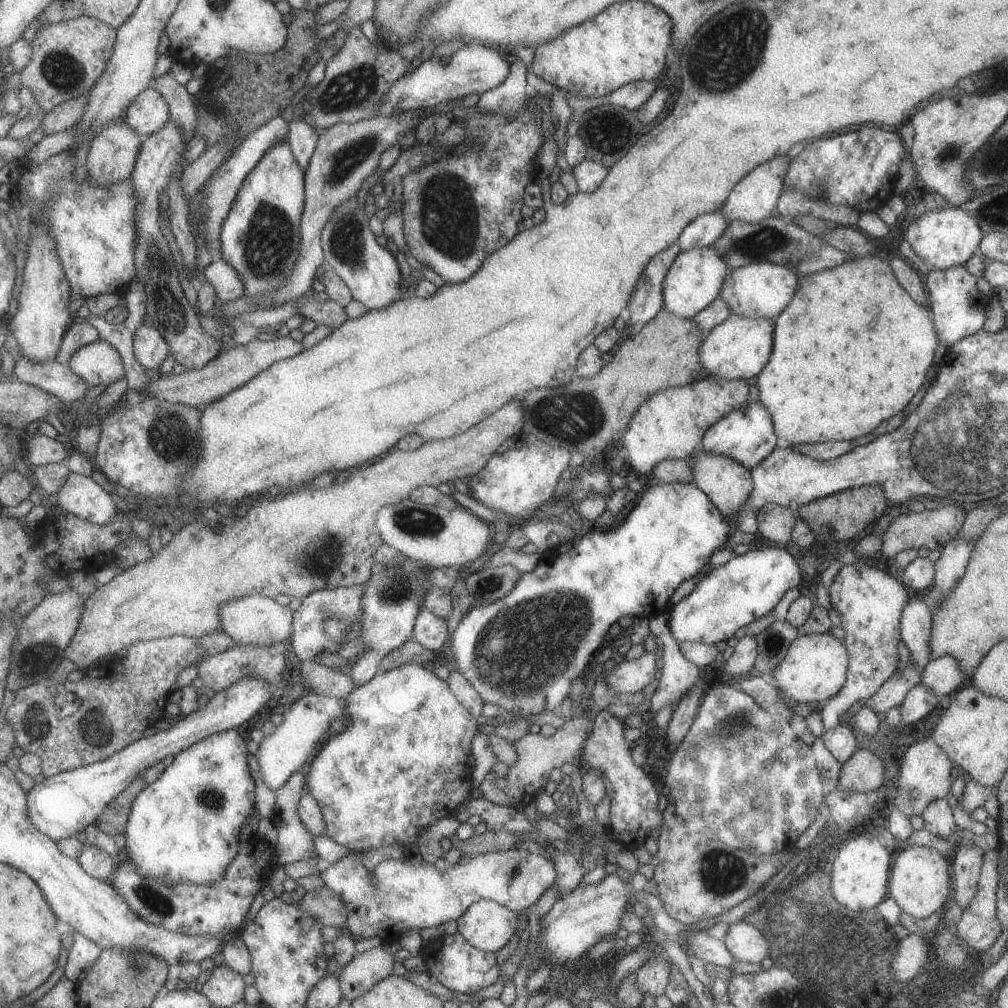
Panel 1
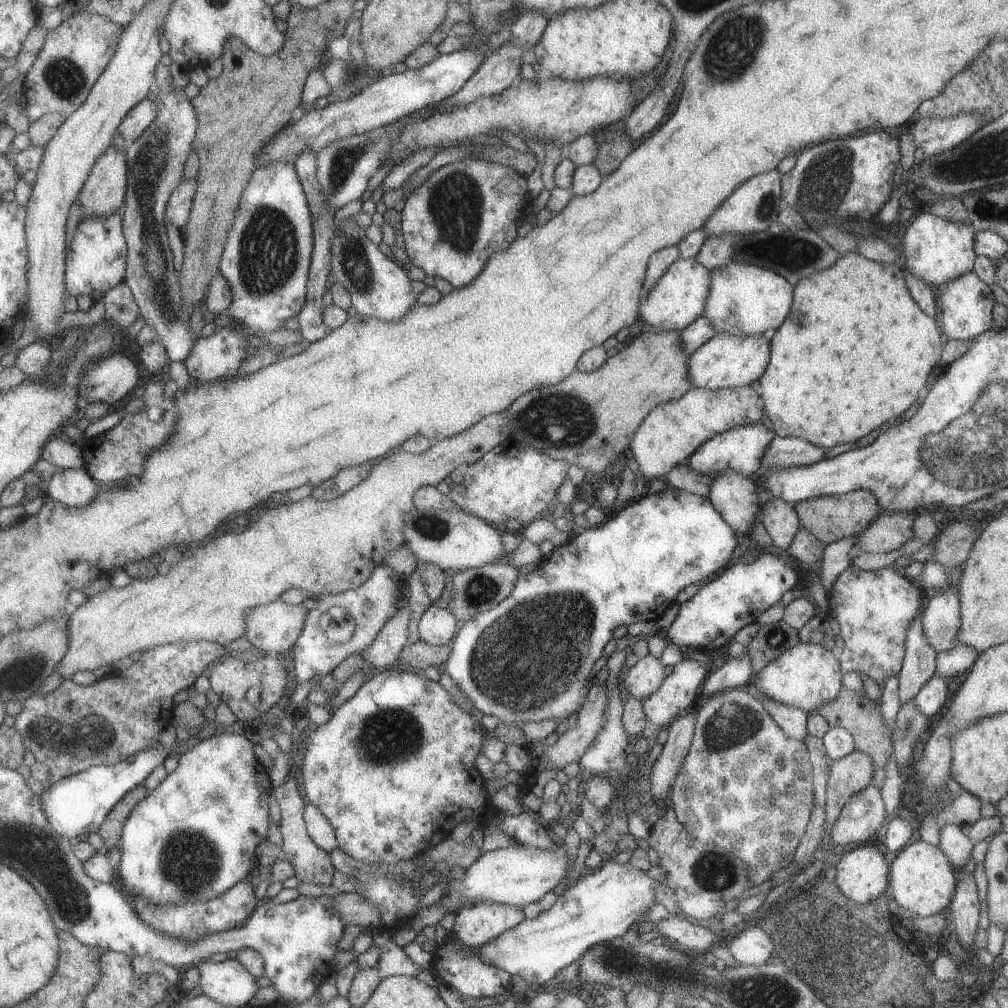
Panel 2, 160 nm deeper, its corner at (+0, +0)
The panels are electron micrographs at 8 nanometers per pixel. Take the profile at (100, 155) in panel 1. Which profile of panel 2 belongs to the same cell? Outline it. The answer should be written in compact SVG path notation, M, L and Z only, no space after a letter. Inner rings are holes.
M111 146L97 161L78 198L83 218L93 219L122 212L129 188L129 165L126 153Z

